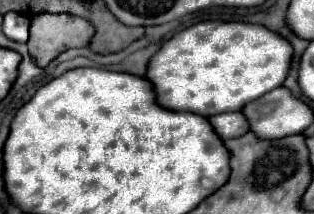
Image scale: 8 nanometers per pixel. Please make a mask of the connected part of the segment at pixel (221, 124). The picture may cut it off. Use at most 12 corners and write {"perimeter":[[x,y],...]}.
{"perimeter":[[221,113],[207,119],[219,137],[233,139],[249,131],[243,113]]}

